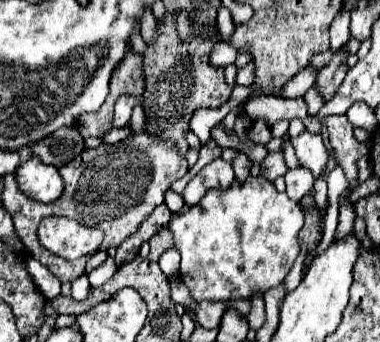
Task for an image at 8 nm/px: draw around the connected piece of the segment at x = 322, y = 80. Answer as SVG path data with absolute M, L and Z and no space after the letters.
M342 47L342 49L330 59L330 63L318 73L314 85L320 89L326 101L332 99L332 97L334 97L334 91L342 85L342 79L344 79L346 71L348 71L346 59L348 59L348 51Z

